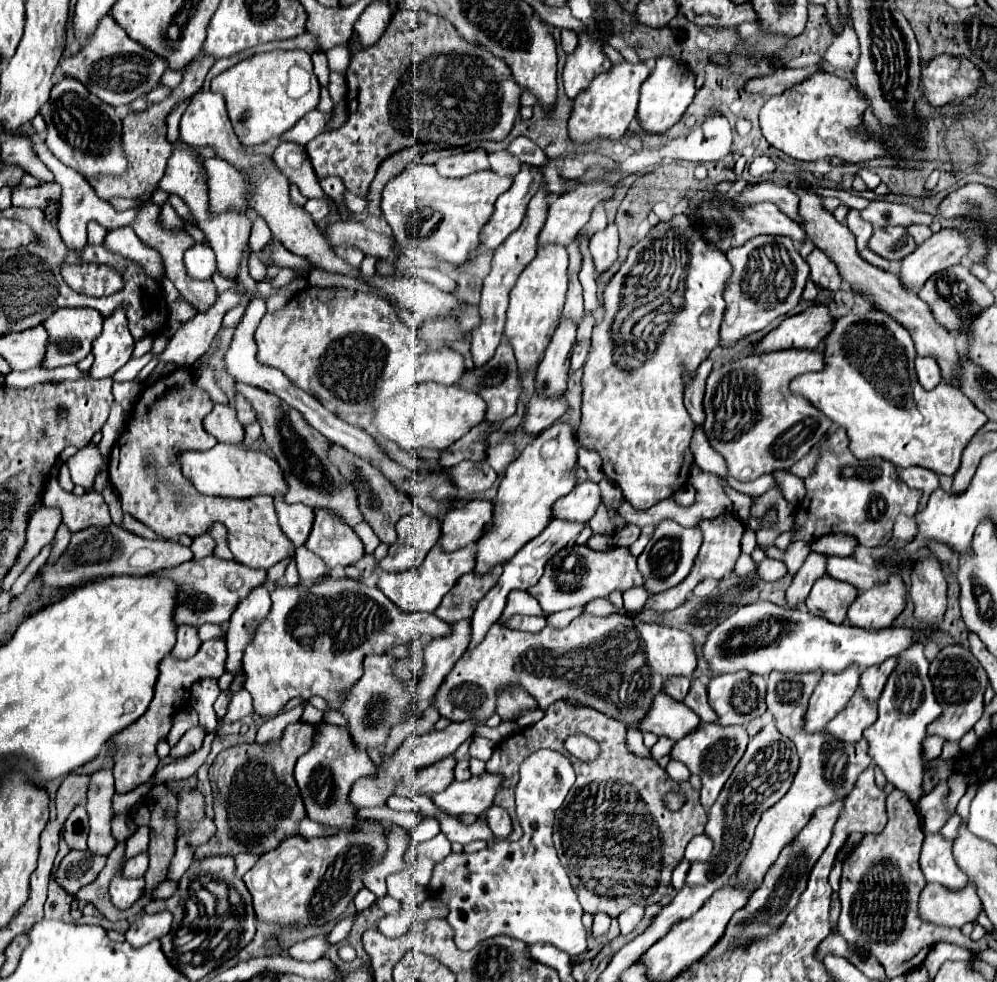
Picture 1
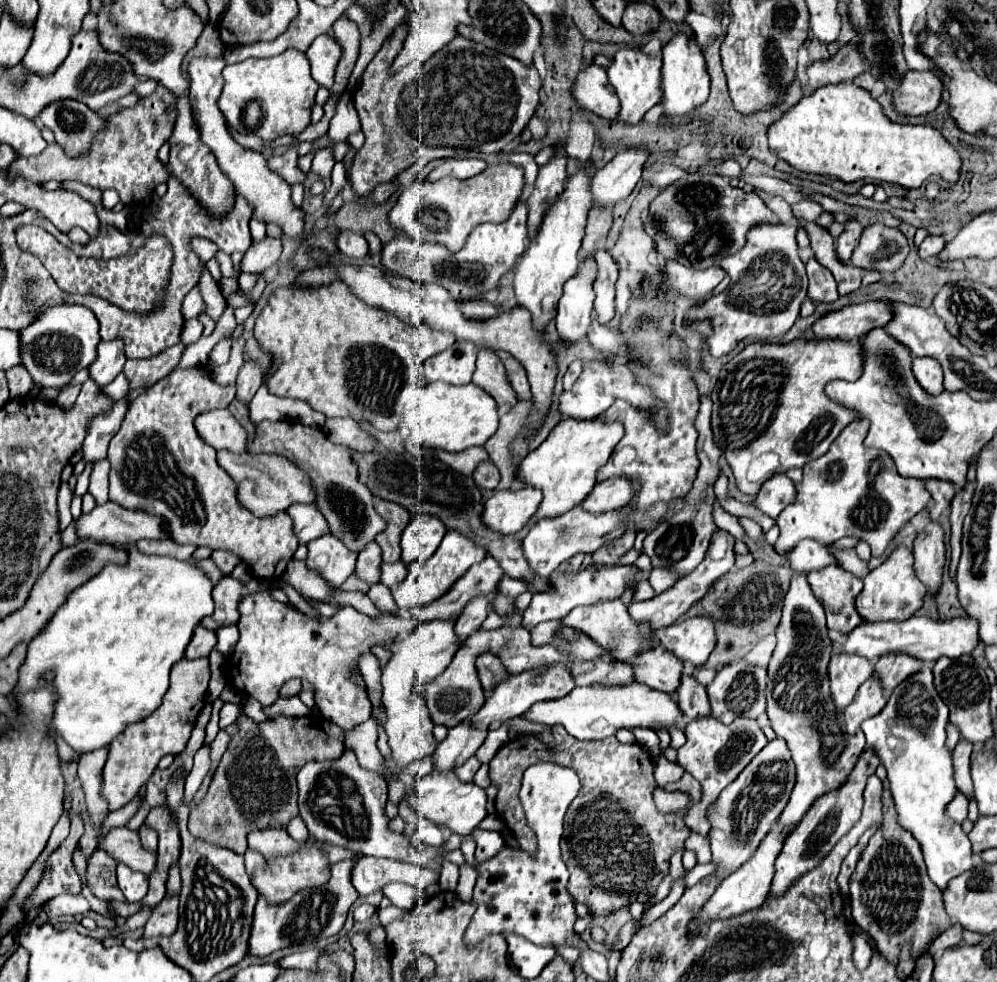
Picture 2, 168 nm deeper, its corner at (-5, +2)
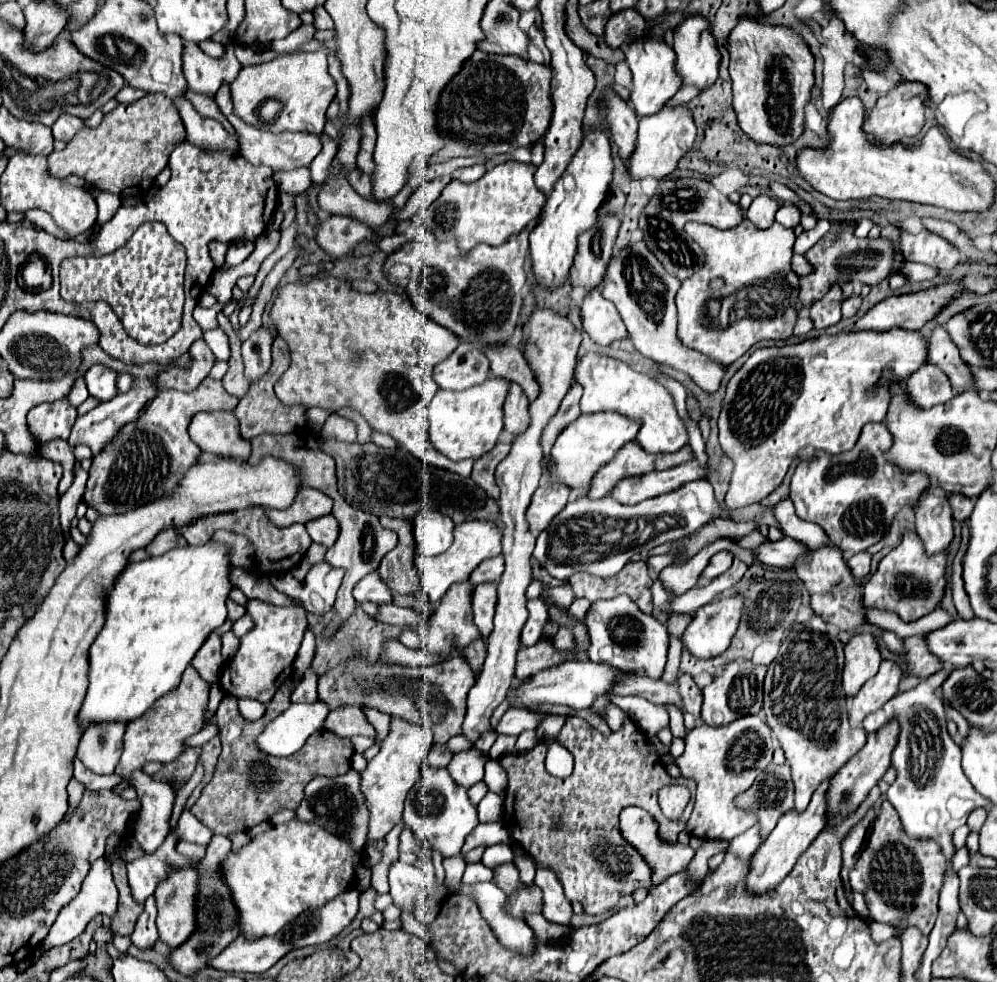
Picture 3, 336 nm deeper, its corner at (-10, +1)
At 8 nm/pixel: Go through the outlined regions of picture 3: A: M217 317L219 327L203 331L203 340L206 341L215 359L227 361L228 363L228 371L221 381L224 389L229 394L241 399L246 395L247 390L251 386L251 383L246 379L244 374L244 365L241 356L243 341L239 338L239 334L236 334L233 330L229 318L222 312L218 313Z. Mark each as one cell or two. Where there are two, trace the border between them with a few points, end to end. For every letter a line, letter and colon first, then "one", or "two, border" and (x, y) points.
A: two, border (218, 327), (228, 338), (229, 358), (226, 360)

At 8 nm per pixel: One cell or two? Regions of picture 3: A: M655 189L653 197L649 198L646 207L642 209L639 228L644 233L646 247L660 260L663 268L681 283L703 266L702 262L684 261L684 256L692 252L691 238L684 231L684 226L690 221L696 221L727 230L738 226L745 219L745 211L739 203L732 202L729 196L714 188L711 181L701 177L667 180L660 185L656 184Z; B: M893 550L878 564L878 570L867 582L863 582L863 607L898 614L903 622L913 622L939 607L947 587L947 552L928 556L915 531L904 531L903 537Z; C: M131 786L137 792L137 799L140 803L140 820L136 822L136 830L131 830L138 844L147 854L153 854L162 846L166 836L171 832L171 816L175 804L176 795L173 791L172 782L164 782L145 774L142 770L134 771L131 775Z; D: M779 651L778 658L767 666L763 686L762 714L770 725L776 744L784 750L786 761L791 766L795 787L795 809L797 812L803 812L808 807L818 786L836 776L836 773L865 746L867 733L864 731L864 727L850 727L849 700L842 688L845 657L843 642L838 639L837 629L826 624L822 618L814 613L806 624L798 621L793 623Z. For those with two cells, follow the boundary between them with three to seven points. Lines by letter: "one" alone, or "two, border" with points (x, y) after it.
A: one
B: one
C: one
D: one

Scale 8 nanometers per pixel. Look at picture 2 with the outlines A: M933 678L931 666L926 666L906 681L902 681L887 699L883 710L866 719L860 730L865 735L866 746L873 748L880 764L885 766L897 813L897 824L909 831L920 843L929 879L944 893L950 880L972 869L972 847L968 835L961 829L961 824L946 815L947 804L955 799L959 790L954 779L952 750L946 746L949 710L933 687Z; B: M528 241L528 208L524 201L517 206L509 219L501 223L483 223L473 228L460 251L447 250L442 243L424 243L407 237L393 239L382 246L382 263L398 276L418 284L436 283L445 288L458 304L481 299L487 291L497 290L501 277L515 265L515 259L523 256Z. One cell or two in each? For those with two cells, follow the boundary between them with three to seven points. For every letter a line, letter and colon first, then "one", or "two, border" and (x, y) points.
A: one
B: one

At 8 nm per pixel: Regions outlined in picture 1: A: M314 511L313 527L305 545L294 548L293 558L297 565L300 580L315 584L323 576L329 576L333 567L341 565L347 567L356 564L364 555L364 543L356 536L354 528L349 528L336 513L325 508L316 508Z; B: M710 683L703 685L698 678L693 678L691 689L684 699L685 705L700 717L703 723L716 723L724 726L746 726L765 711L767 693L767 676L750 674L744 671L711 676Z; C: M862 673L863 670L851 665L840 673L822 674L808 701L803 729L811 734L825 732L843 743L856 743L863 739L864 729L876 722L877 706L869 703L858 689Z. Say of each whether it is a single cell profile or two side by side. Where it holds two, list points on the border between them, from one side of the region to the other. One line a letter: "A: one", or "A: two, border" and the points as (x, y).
A: two, border (304, 547), (307, 547), (314, 553), (330, 570)
B: two, border (707, 686), (708, 703), (716, 713), (717, 721)
C: two, border (857, 688), (847, 703), (825, 725), (825, 731)

